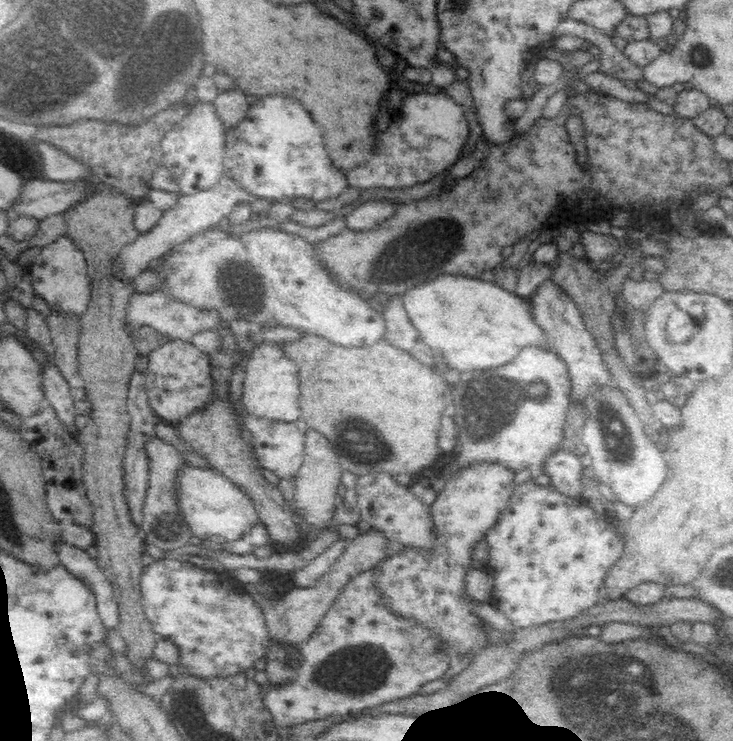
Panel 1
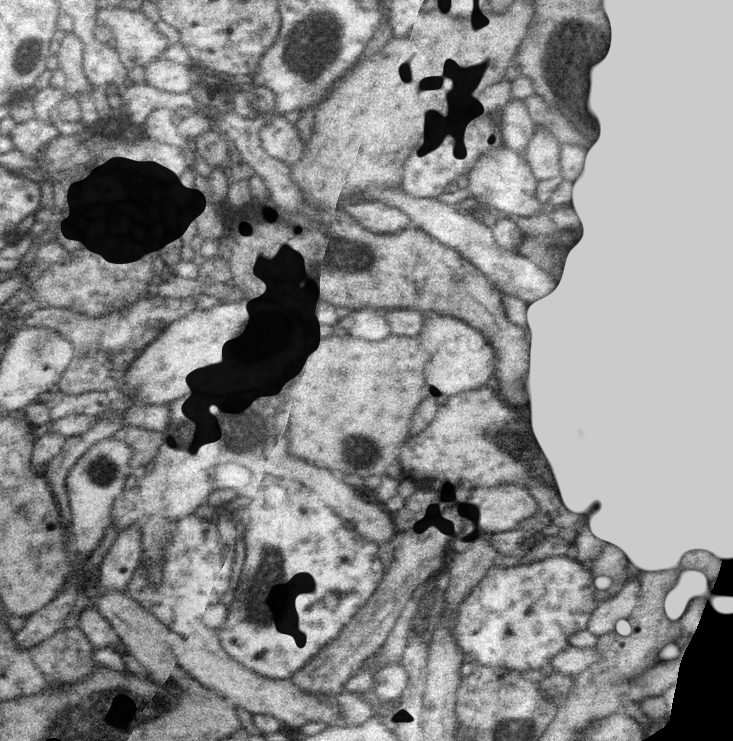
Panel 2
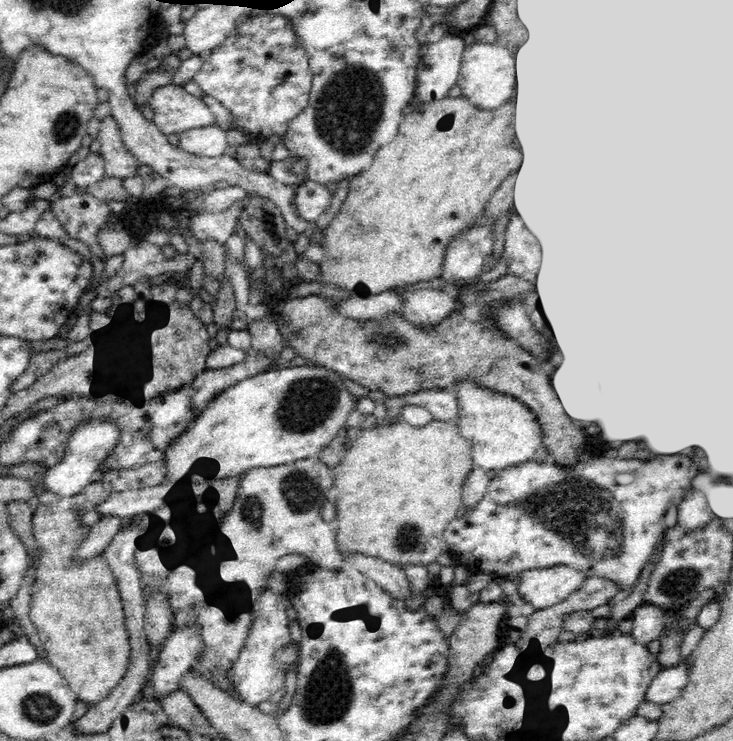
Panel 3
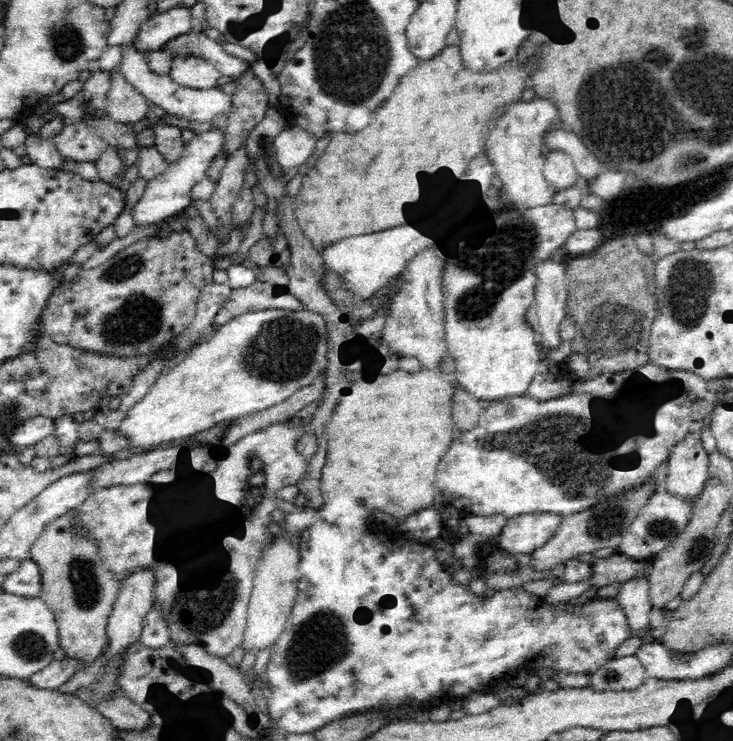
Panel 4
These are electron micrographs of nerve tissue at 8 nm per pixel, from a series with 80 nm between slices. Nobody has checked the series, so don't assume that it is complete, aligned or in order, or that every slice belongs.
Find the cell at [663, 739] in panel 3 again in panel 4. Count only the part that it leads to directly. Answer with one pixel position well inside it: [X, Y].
[724, 611]

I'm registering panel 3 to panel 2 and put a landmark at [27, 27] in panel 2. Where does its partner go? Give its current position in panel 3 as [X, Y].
[62, 108]

